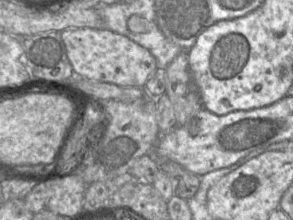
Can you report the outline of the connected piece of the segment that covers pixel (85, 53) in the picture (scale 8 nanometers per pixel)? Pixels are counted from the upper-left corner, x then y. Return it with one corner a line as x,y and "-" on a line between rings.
69,28
61,32
61,38
73,71
93,81
144,88
158,68
156,58
146,48
107,28

